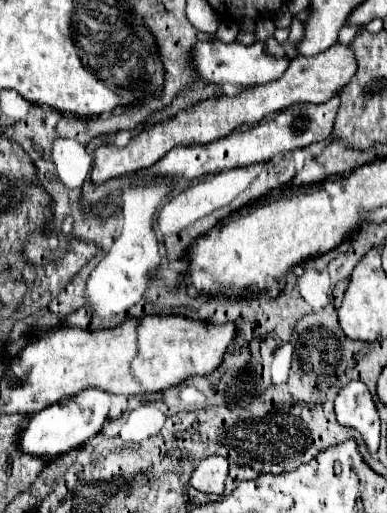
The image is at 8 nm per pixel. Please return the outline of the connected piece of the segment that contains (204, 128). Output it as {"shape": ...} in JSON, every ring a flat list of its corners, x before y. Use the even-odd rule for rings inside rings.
{"shape":[[339,43,329,47,329,51,323,51,321,55,313,55,313,57,301,57,301,55,297,57,295,55,295,57,289,57,289,67,275,81,243,89,241,93,237,93,233,97,219,95,219,97,213,97,213,99,199,101,197,105,191,105,191,107,179,111,169,121,157,123,157,125,133,135,131,141,125,147,117,147,113,143,97,147,95,157,93,157,91,181,95,185,101,185,109,179,115,179,115,177,121,177,121,175,135,173,139,169,151,167,167,151,171,151,177,145,187,147,187,145,211,143,215,139,221,139,221,137,229,135,241,123,259,123,267,113,273,115,277,111,283,111,285,107,293,107,297,103,325,103,345,83,349,83,355,69,357,69,357,65,355,65,355,57,353,57,351,47,349,45,339,45]]}

